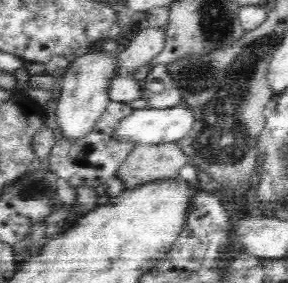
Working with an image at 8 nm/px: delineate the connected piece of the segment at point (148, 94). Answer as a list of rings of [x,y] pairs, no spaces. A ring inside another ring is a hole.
[[[163,64],[153,66],[148,73],[142,98],[146,100],[147,107],[152,109],[168,109],[183,103],[180,90],[174,86],[174,81],[167,74],[167,66]]]

